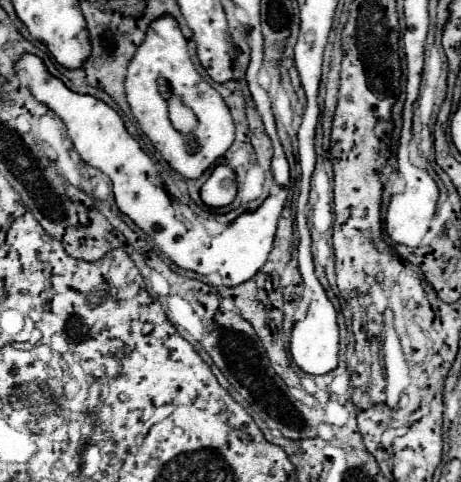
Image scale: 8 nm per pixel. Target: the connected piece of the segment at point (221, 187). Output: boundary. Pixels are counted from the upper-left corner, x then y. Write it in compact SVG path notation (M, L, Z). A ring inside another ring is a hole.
M217 165L201 187L201 199L207 207L227 207L237 195L237 173L229 165Z

